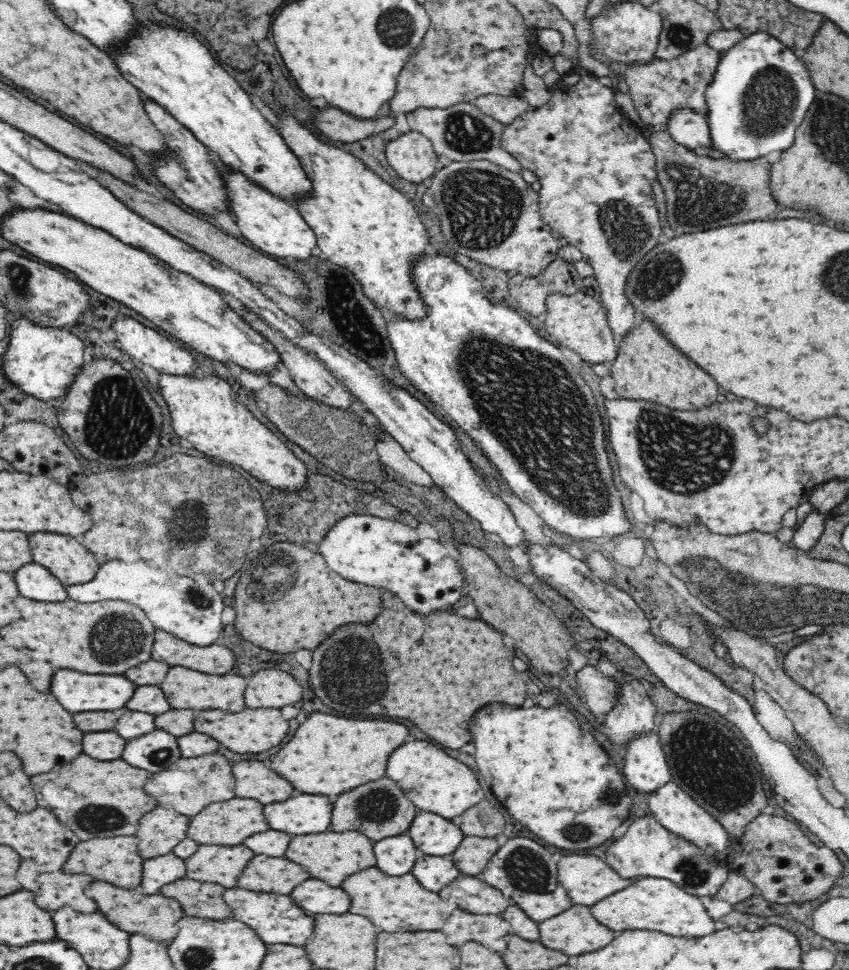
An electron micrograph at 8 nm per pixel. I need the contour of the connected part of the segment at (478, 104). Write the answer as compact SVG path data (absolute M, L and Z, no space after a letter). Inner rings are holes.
M487 94L479 96L472 101L476 109L484 113L486 117L501 122L504 125L510 124L518 116L530 110L528 99L522 95L500 96Z

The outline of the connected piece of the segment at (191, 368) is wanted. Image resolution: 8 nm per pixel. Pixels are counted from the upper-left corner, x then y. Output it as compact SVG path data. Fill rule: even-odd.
M116 318L113 320L112 328L116 330L118 346L131 358L138 359L144 364L149 364L160 373L168 373L170 375L194 375L196 362L192 358L190 352L174 346L174 342L170 342L168 338L164 338L162 334L158 334L156 330L150 330L150 327L144 326L134 318Z

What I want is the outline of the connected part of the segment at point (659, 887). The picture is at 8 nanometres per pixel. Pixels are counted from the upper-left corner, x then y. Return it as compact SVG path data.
M660 877L635 880L628 888L599 900L590 909L600 924L616 933L636 928L668 932L672 936L706 936L714 932L715 920L708 914L701 898L686 892L671 880Z

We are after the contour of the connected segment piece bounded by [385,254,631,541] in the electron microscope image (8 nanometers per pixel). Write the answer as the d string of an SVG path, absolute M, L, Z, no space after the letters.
M443 254L418 257L411 266L411 277L417 286L421 300L425 304L427 313L421 319L406 319L402 315L395 315L390 322L387 322L385 331L388 333L388 340L394 348L400 372L404 374L414 387L421 390L444 415L446 415L456 427L462 430L476 442L480 442L481 448L489 458L488 463L496 465L502 478L508 483L508 487L520 500L529 504L534 512L544 521L548 530L555 530L564 536L570 536L576 540L607 540L616 537L631 528L623 511L620 492L614 485L612 470L608 464L608 454L604 450L604 426L602 418L596 407L596 399L592 390L584 379L580 377L578 370L564 358L560 347L548 342L538 335L536 329L514 309L507 307L505 303L497 302L490 297L486 287L466 270L466 267L454 259Z

